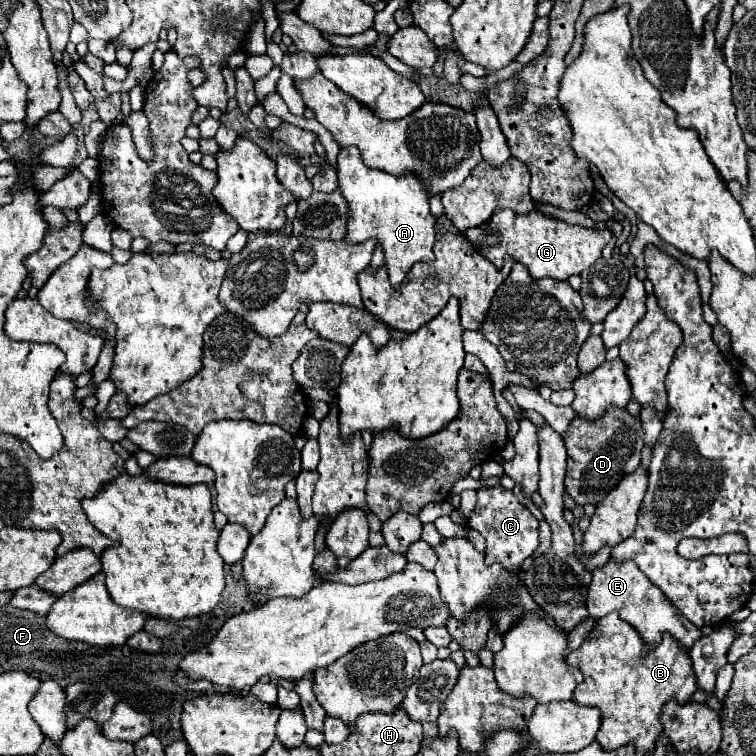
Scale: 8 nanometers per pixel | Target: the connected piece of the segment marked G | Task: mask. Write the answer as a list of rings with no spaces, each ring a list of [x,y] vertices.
[[[498,209],[492,213],[492,217],[486,223],[466,229],[464,237],[486,259],[490,259],[492,247],[504,249],[514,261],[522,263],[534,279],[550,277],[556,281],[566,281],[572,275],[580,275],[600,257],[602,249],[612,239],[612,231],[610,229],[596,231],[578,225],[566,225],[562,221],[544,217],[540,211],[516,215],[510,209]]]

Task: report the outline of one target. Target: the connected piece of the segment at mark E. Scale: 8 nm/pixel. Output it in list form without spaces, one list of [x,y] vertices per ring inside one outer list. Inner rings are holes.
[[[608,561],[604,567],[600,567],[592,573],[586,609],[588,609],[590,617],[594,617],[594,619],[600,619],[614,611],[620,613],[620,617],[638,631],[638,635],[644,643],[644,653],[652,651],[658,645],[662,633],[670,633],[686,649],[690,649],[702,637],[700,629],[690,625],[690,621],[686,621],[686,617],[682,617],[682,613],[678,613],[670,605],[666,595],[632,561],[626,561],[626,563]]]

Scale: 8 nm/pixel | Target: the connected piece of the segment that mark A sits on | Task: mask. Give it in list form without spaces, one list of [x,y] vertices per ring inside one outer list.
[[[346,147],[338,153],[338,189],[342,193],[342,197],[348,203],[348,223],[346,223],[346,237],[344,241],[348,243],[364,243],[368,239],[376,239],[378,245],[384,251],[386,257],[386,269],[388,269],[388,277],[394,289],[398,289],[406,277],[406,273],[410,271],[410,267],[416,261],[432,261],[434,259],[434,243],[436,243],[436,219],[430,213],[428,207],[428,193],[424,189],[424,185],[414,177],[414,175],[404,175],[404,177],[396,177],[378,169],[370,169],[364,165],[360,151],[356,147]]]

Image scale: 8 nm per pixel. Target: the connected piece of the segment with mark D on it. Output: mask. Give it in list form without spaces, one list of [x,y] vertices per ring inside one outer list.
[[[626,409],[606,413],[598,425],[590,425],[590,421],[576,417],[564,435],[564,443],[568,449],[566,491],[580,505],[598,505],[626,475],[634,473],[640,467],[640,451],[644,447],[640,421],[628,415]]]

